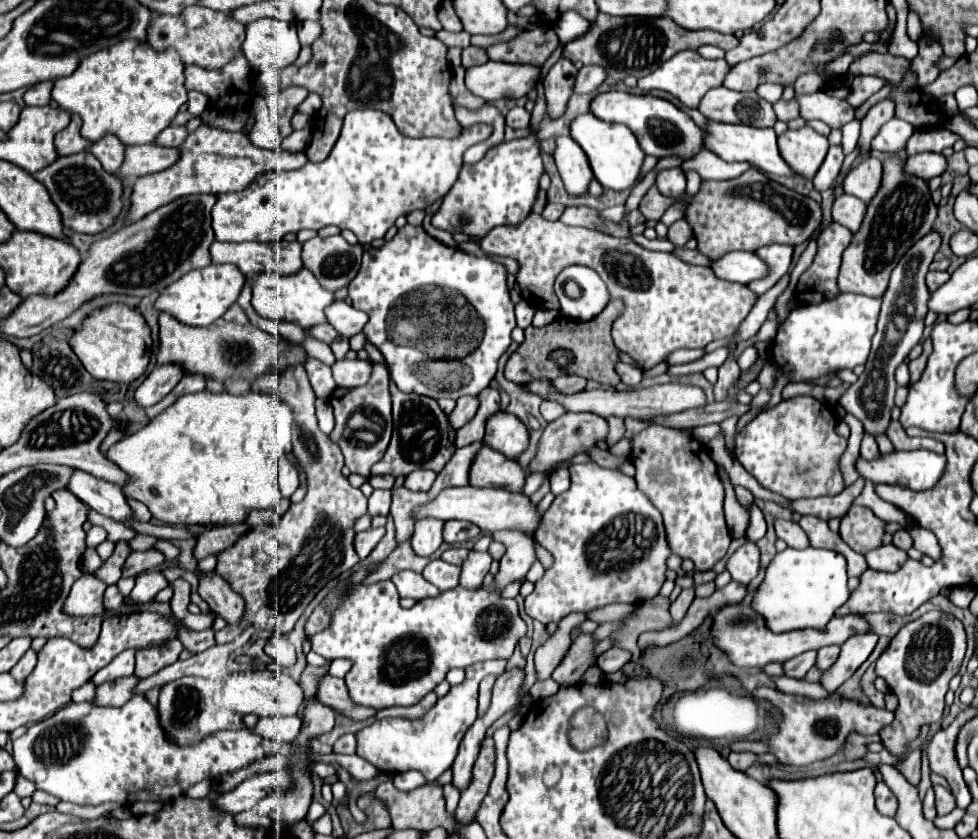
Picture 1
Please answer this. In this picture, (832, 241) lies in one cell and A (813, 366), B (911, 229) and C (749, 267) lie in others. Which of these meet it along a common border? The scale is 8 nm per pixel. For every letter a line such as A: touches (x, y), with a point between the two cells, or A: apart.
A: touches (821, 302)
B: touches (850, 243)
C: apart

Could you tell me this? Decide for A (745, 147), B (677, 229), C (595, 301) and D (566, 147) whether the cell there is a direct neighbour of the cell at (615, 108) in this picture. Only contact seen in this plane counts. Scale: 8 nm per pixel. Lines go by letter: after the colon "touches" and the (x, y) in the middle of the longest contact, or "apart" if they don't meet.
A: touches (703, 138)
B: apart
C: apart
D: apart

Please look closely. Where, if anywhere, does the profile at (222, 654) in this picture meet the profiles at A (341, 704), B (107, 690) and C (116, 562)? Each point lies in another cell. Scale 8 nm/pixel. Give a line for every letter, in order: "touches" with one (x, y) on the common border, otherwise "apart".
A: apart
B: touches (133, 687)
C: apart

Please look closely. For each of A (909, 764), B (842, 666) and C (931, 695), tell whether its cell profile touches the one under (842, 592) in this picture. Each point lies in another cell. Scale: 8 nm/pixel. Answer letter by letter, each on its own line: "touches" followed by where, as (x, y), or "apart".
A: apart
B: apart
C: apart

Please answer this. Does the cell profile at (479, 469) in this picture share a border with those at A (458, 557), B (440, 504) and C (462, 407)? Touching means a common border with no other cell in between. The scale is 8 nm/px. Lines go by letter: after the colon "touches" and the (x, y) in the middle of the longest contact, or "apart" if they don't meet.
A: apart
B: touches (495, 487)
C: apart

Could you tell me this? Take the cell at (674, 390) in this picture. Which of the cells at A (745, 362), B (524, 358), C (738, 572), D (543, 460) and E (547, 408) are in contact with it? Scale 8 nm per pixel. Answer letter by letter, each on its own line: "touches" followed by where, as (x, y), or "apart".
A: apart
B: touches (537, 377)
C: apart
D: touches (588, 411)
E: touches (556, 404)

